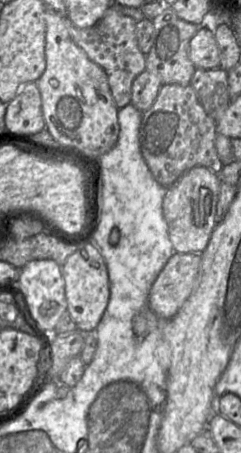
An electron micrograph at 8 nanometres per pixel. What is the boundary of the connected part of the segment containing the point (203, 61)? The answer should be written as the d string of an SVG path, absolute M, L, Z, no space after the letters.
M201 28L189 43L189 58L196 68L216 69L220 67L220 51L214 33Z

